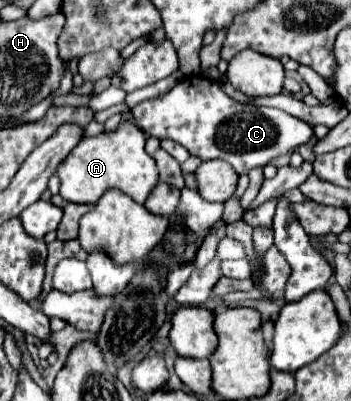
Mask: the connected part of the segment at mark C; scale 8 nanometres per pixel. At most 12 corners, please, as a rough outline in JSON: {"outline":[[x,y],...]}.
{"outline":[[205,75],[135,105],[147,135],[237,173],[313,137]]}

